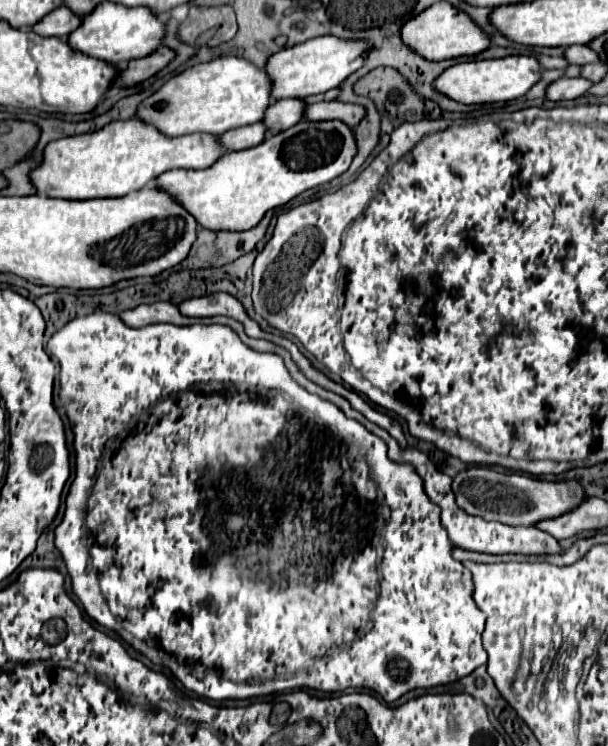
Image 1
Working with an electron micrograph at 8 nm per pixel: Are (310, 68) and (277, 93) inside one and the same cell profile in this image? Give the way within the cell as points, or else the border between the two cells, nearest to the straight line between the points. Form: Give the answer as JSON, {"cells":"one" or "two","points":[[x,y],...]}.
{"cells":"one","points":[[296,82]]}

